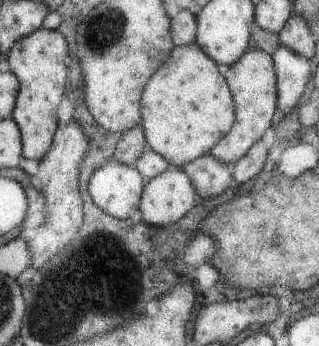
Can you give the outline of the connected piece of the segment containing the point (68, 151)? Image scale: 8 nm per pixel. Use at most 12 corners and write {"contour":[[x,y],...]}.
{"contour":[[56,126],[29,185],[44,195],[40,227],[20,231],[40,269],[83,222],[77,188],[86,136]]}

